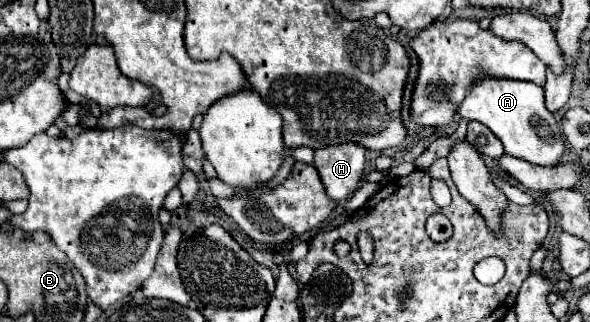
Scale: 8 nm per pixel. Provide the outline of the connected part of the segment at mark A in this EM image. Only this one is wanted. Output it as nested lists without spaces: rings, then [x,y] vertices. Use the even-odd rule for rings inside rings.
[[[481,79],[459,107],[463,119],[487,125],[503,143],[505,153],[541,167],[555,167],[565,153],[565,137],[555,115],[543,103],[543,89],[533,83],[513,79]]]

